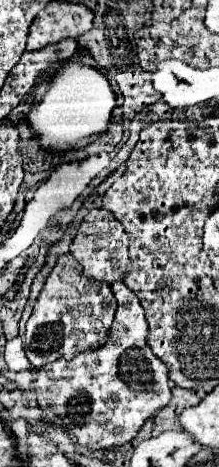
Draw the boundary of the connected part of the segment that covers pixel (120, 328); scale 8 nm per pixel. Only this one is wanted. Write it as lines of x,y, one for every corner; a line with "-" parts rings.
123,283
111,285
119,303
109,341
95,349
75,355
71,361
63,357
37,369
33,389
47,419
59,423
77,443
91,449
109,449
129,443
143,423
171,401
167,367
151,353
147,345
147,321
137,295

